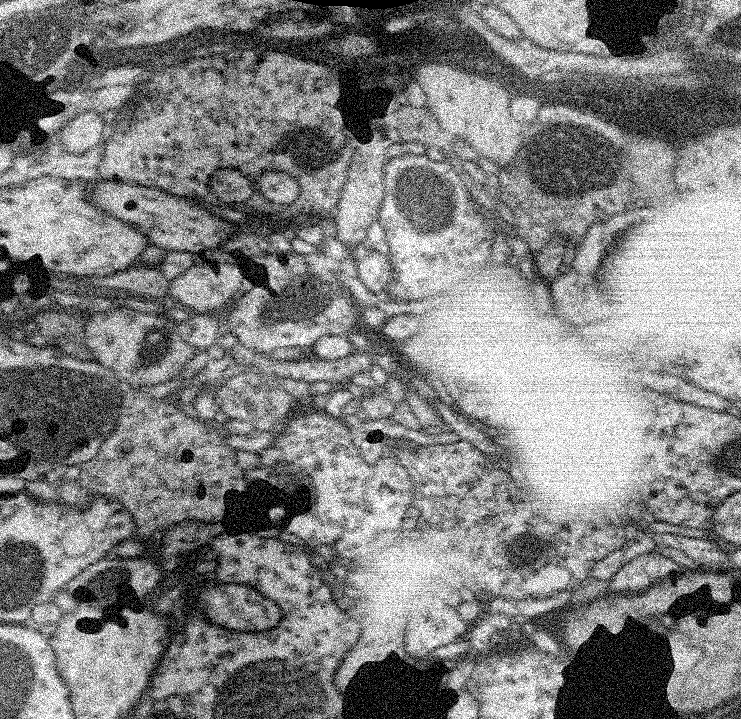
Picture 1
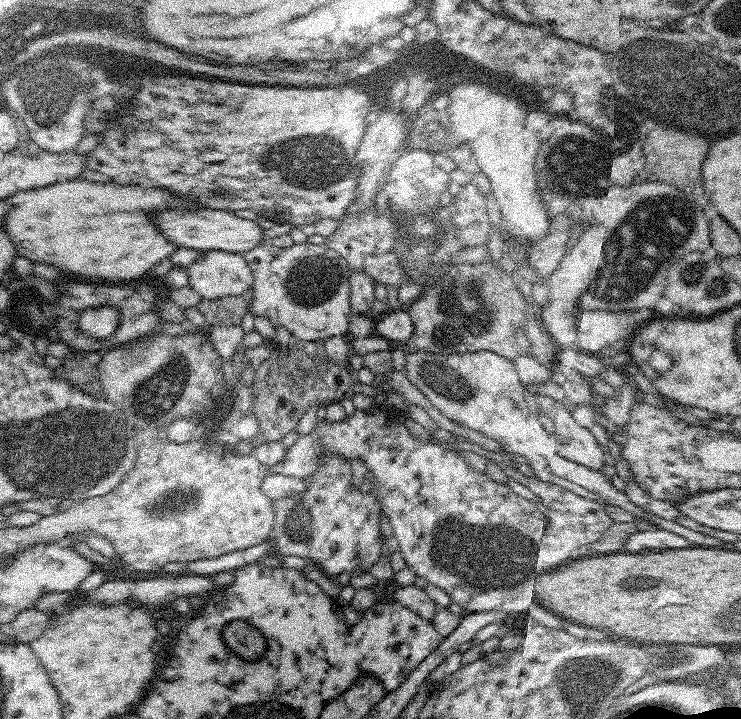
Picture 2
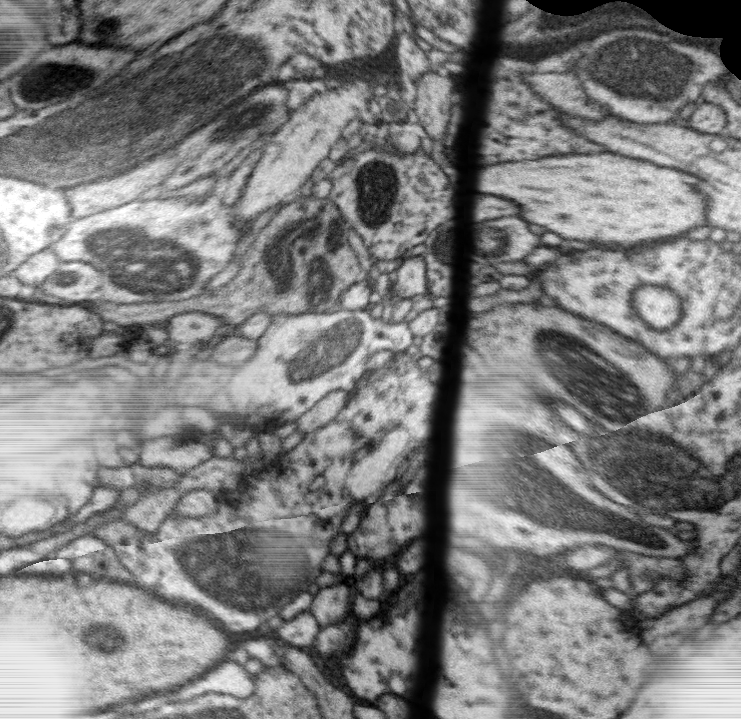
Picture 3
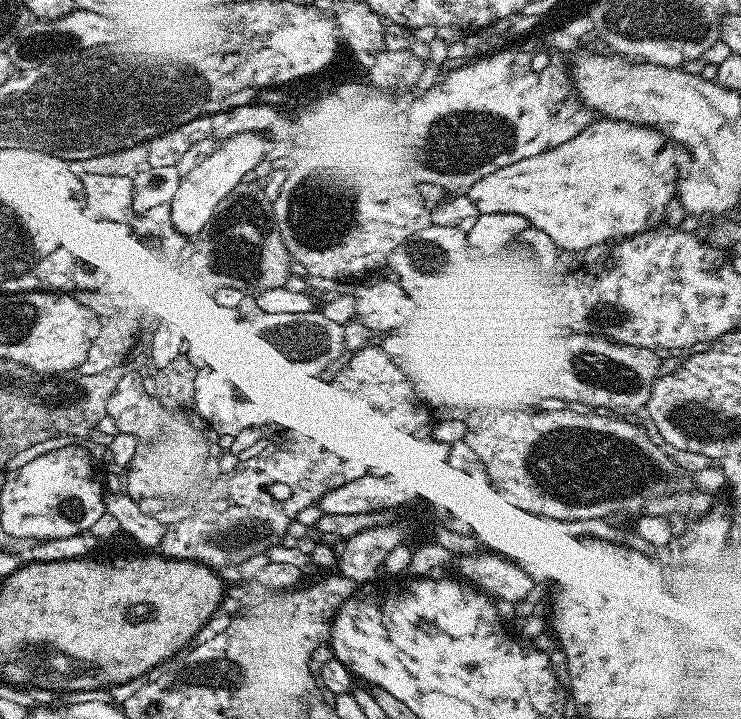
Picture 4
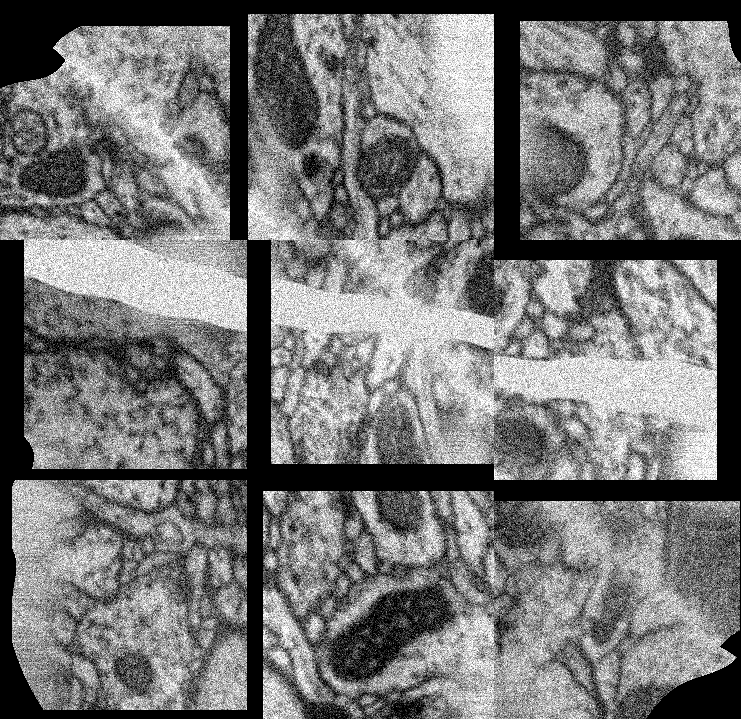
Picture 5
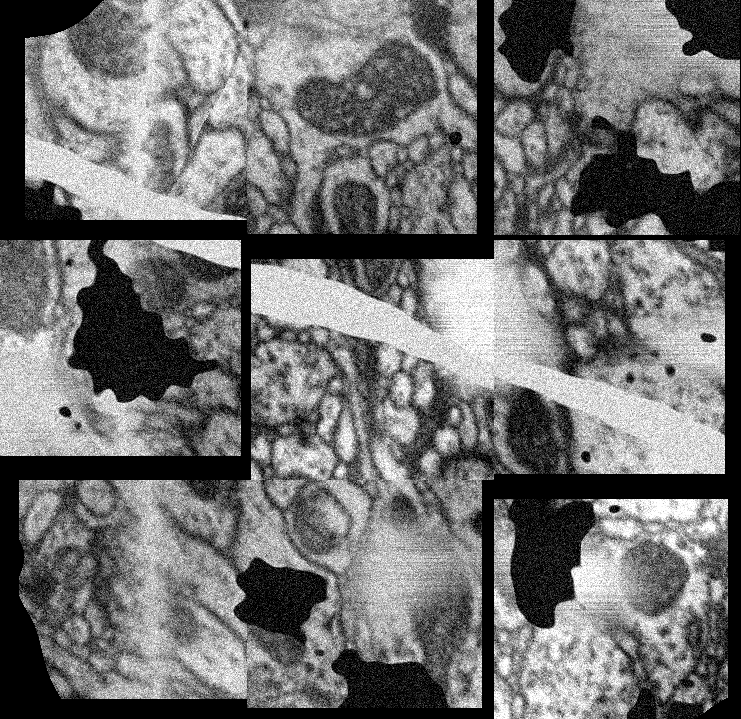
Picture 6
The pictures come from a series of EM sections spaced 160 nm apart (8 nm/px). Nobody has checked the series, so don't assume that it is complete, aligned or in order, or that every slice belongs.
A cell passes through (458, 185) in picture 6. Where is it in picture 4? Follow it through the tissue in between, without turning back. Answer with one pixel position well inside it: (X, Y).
(366, 494)

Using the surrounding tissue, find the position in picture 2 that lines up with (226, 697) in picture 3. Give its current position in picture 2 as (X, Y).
(511, 671)

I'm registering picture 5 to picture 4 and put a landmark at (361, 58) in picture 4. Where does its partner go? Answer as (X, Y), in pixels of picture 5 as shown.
(661, 213)

